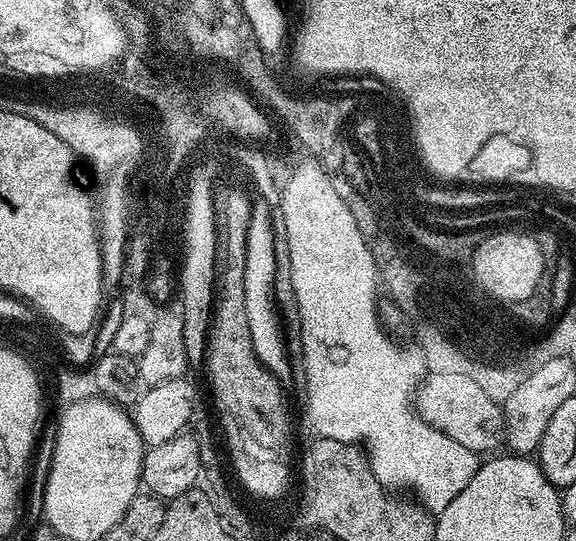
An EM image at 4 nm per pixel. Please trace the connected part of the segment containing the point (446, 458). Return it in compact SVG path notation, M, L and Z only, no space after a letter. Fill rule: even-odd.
M327 174L316 180L312 176L306 180L291 179L286 193L288 210L278 210L278 213L286 224L291 279L297 297L298 316L301 317L302 344L308 350L310 360L310 374L306 381L308 418L316 429L315 433L330 440L363 444L374 476L385 488L396 492L413 490L417 494L413 495L425 510L442 511L454 496L458 496L458 492L462 492L462 488L466 488L466 484L470 484L470 476L474 476L478 465L478 454L424 422L414 409L418 383L426 374L423 353L419 349L405 350L400 344L393 348L384 343L384 338L379 338L376 319L366 312L366 302L362 300L364 274L352 268L358 236L348 228L344 210L336 210L341 203L336 199L331 179Z

